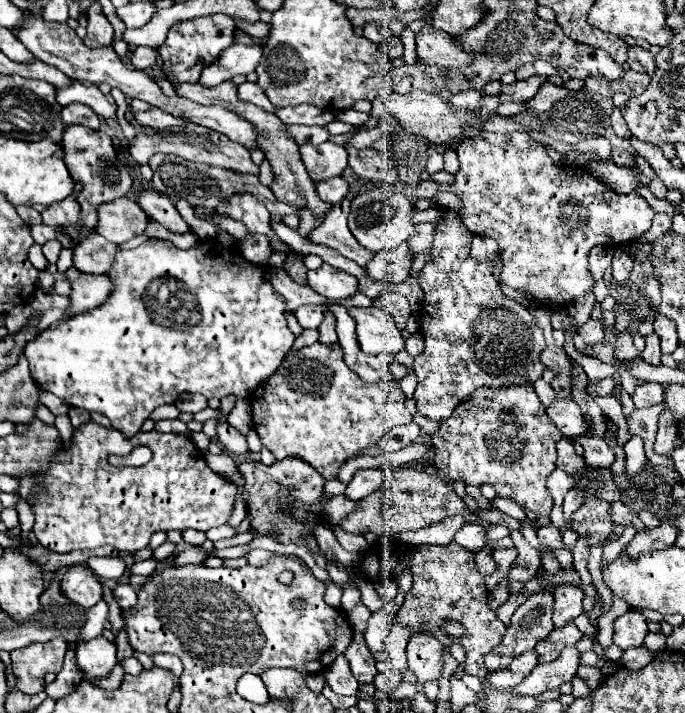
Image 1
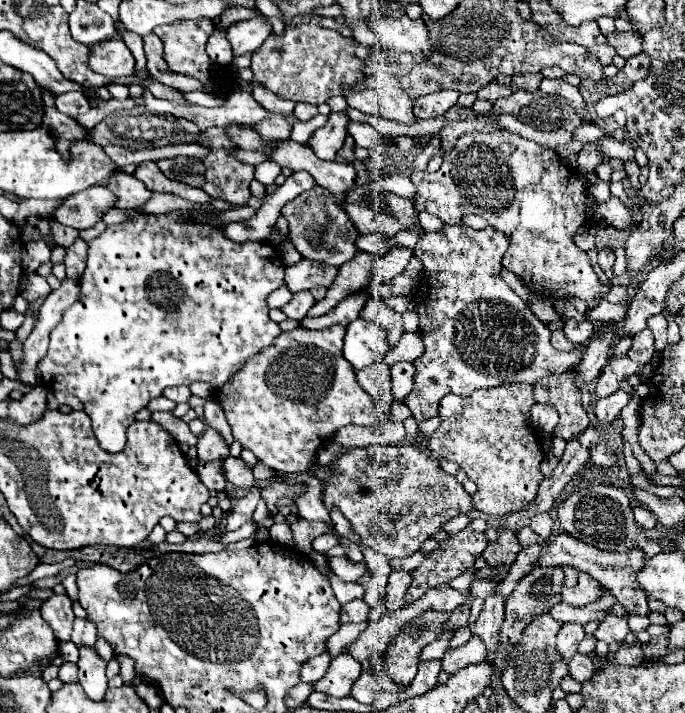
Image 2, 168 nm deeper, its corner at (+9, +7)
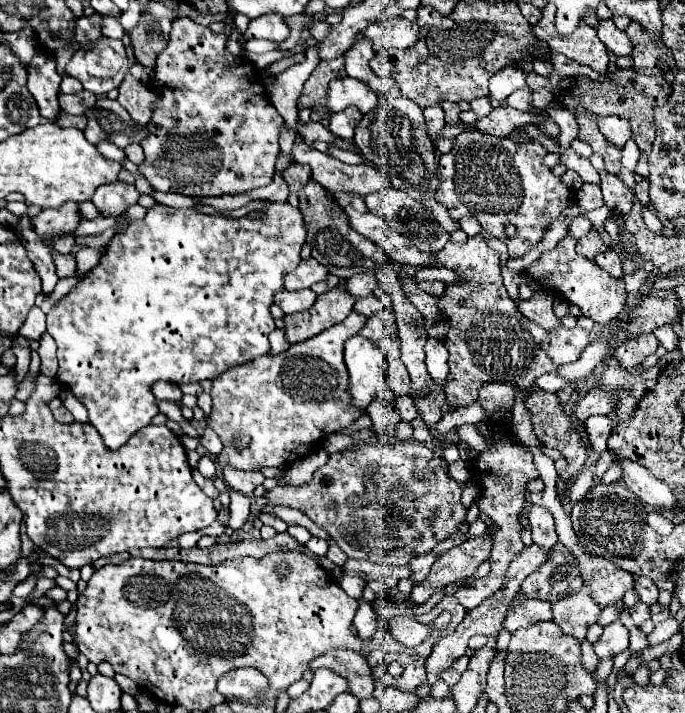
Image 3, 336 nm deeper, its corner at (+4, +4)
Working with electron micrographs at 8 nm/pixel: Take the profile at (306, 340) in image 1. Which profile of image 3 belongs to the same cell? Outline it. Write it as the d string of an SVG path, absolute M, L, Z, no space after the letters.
M374 293L366 295L366 297L360 297L356 301L356 305L354 305L354 311L360 313L360 315L364 315L364 317L368 317L372 313L378 313L381 309L383 309L382 304L378 301L378 297Z

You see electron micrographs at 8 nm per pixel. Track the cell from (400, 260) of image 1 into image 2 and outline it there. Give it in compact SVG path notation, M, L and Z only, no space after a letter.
M359 252L359 256L355 256L353 260L349 260L349 262L343 264L343 266L339 266L339 272L337 272L331 288L327 290L325 300L315 302L313 308L311 308L311 312L307 312L307 318L325 316L325 314L327 314L331 308L335 308L345 296L363 290L363 288L369 284L373 260L375 260L373 254L369 254L369 252Z

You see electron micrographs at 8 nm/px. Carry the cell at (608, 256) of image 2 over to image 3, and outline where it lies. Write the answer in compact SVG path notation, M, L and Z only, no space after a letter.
M608 249L604 253L598 253L596 259L594 259L604 271L608 271L612 277L622 277L622 263L620 263L620 257Z

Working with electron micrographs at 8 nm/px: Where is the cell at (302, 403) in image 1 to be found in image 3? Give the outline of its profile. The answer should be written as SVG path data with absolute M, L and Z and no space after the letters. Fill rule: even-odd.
M350 313L342 323L336 327L330 327L328 331L322 331L306 341L290 345L288 351L278 355L260 355L250 363L244 363L240 367L232 367L224 371L224 375L216 377L212 383L212 413L210 413L210 427L220 435L224 449L218 455L220 465L224 467L230 463L236 469L252 471L258 465L264 467L278 467L286 469L292 461L298 457L310 453L312 449L320 447L326 437L332 433L350 427L356 419L366 415L364 409L352 405L352 395L348 393L348 371L344 367L344 343L352 335L360 333L364 327L366 317L358 313ZM244 433L250 437L250 443L246 449L236 449L234 441L236 435Z

